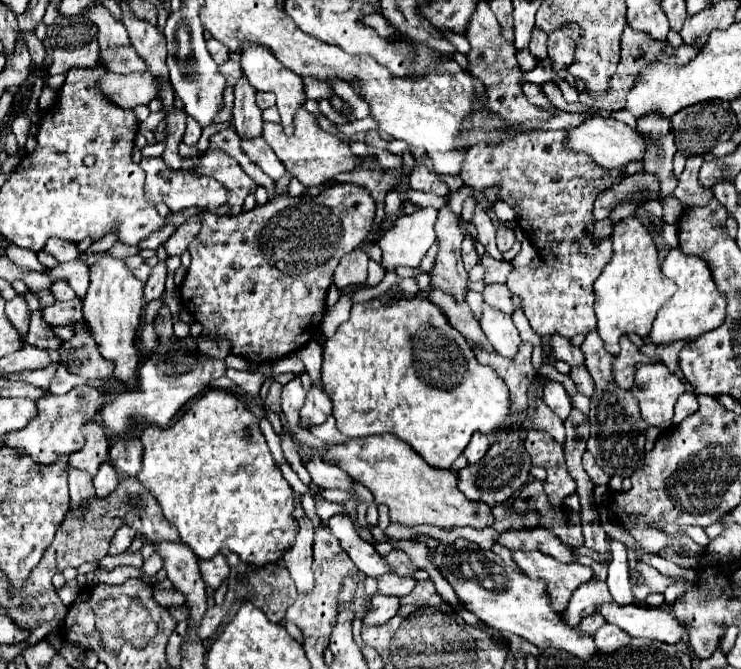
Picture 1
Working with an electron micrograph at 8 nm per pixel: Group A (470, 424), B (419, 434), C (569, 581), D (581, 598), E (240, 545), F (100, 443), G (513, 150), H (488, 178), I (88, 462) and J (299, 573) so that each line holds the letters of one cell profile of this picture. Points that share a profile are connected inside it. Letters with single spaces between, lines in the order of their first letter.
A B
C
D
E
F I
G H
J

